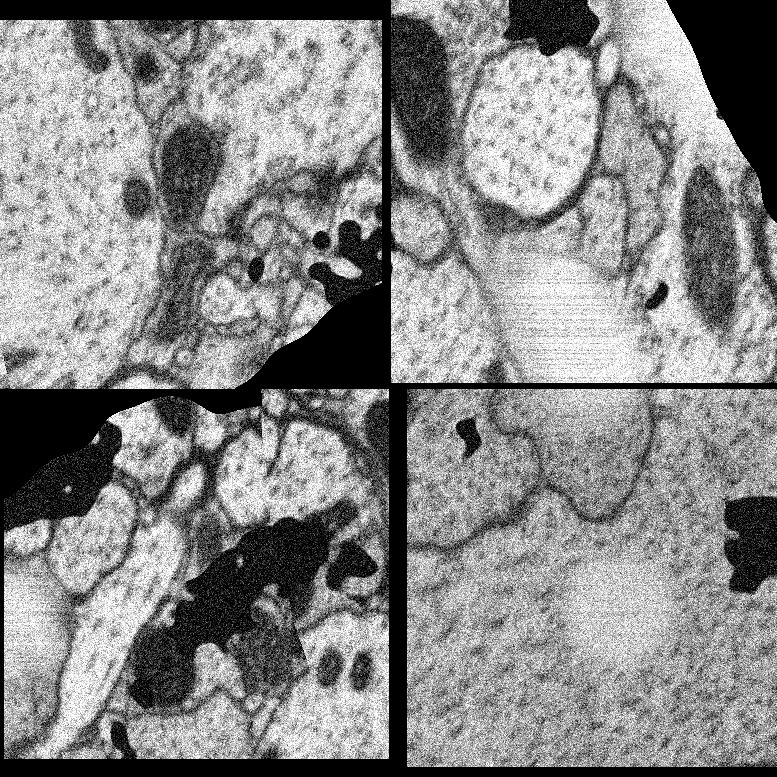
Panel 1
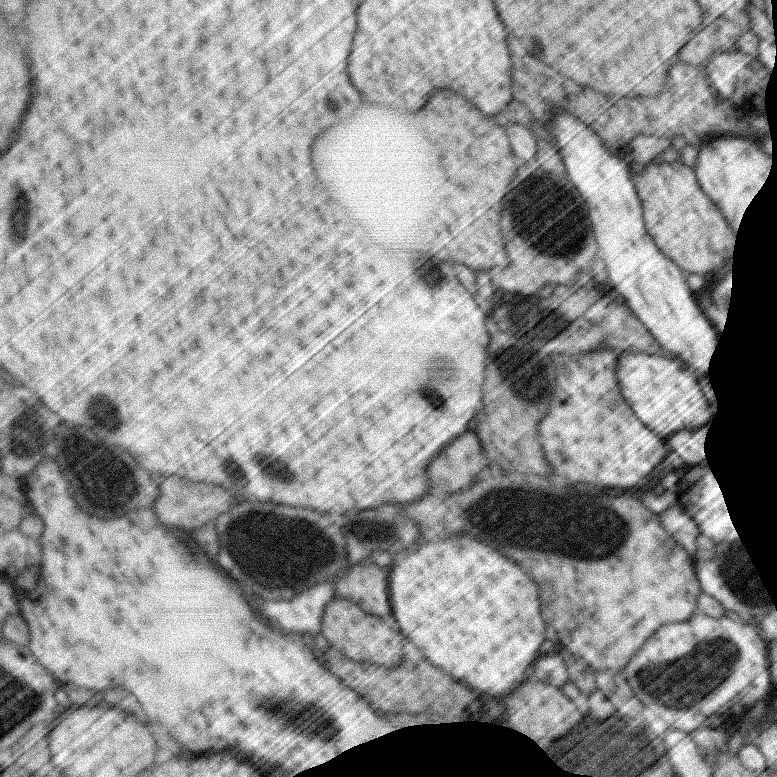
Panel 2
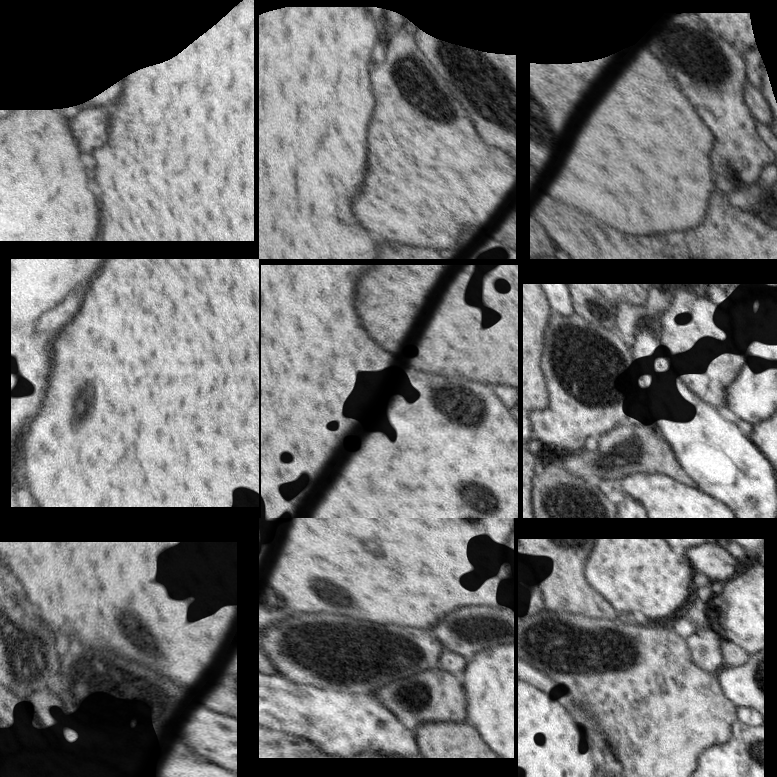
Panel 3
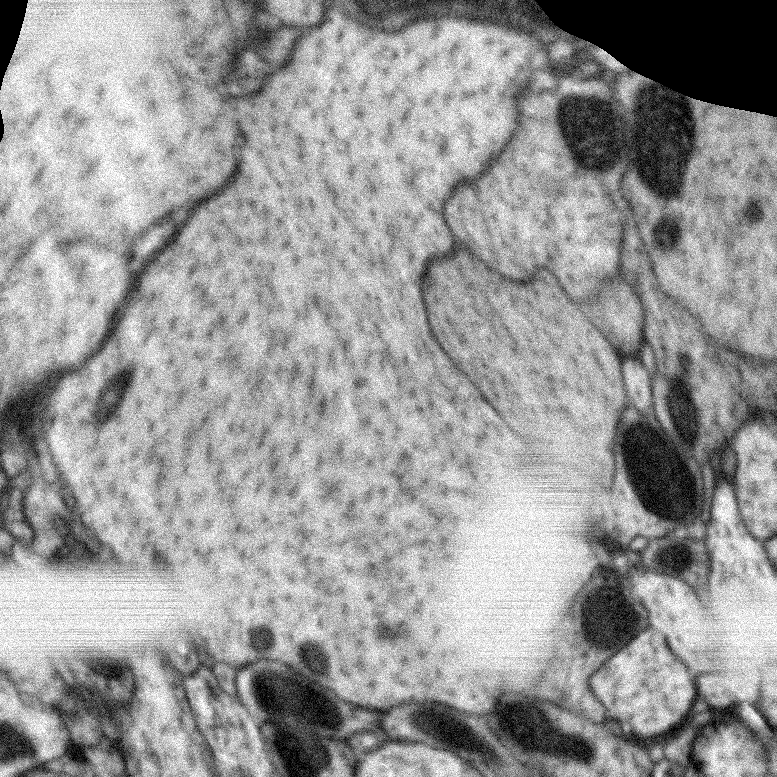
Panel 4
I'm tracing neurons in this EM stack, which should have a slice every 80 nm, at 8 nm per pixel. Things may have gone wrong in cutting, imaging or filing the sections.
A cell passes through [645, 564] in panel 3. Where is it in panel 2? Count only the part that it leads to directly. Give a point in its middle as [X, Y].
[594, 438]

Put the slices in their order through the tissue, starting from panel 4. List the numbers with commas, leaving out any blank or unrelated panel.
4, 3, 2, 1

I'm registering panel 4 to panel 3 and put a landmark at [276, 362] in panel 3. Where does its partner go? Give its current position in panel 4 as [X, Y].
[376, 340]

